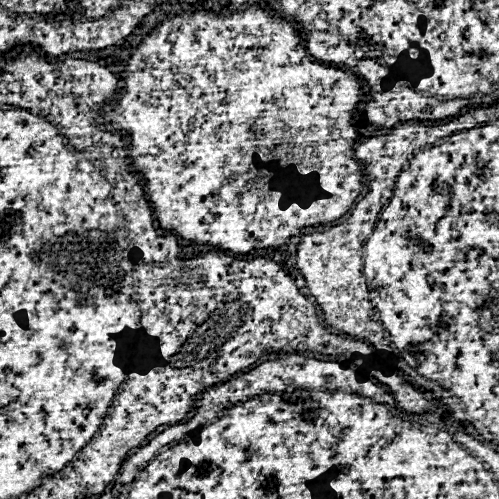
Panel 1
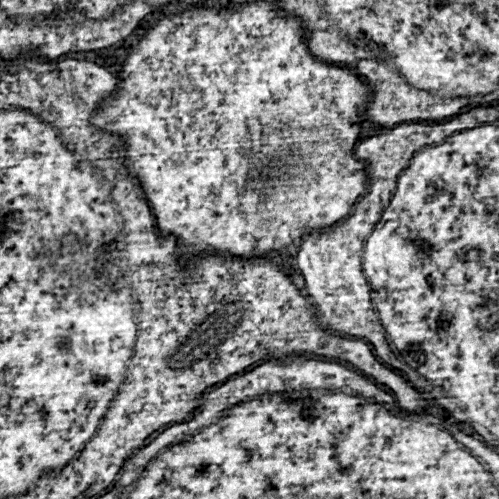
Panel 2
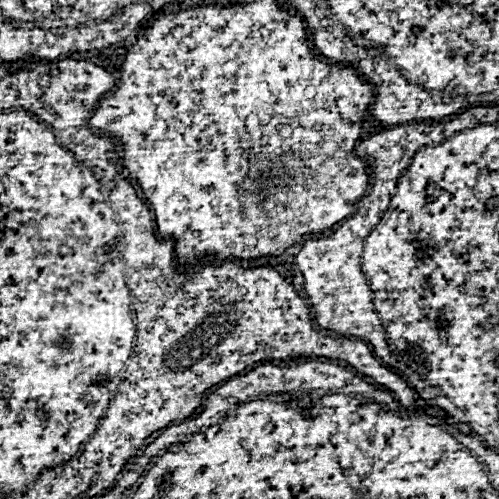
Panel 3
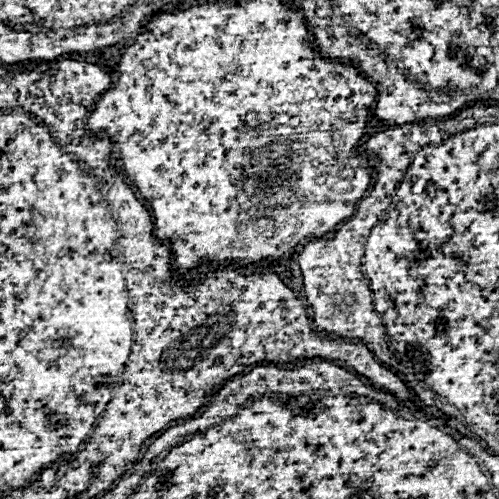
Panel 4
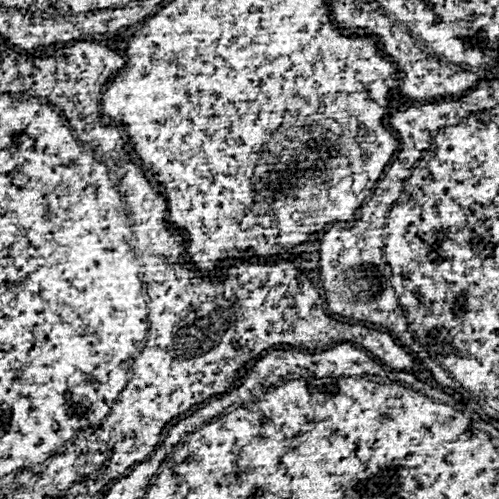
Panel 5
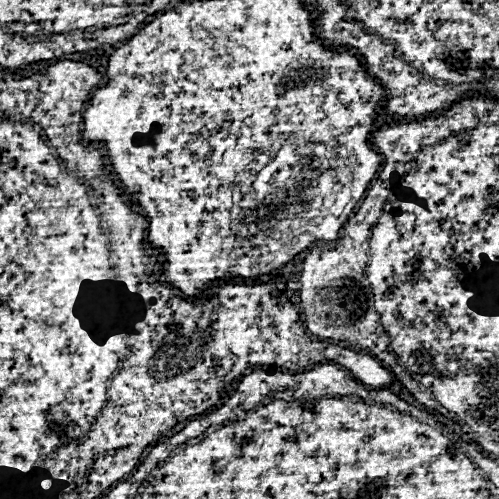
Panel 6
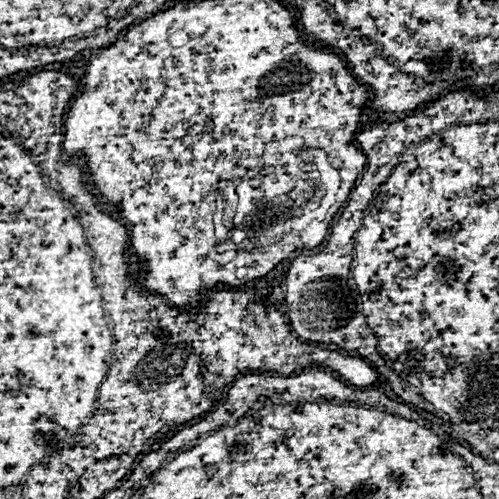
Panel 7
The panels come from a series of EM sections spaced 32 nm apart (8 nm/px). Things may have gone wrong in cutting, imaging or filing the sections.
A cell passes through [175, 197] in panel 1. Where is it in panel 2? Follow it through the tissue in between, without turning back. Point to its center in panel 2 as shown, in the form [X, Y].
[229, 122]

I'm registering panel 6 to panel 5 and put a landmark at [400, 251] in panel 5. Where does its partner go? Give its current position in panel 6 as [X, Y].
[382, 270]

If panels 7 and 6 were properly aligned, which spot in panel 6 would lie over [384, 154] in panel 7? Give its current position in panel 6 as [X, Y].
[401, 154]

